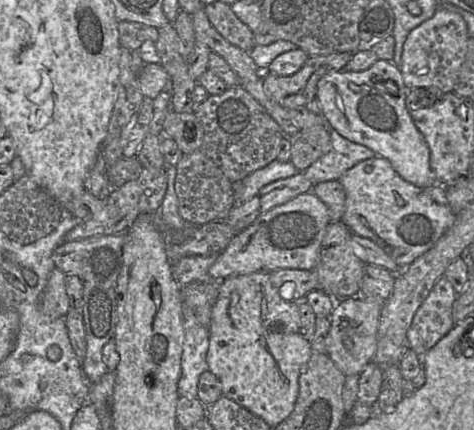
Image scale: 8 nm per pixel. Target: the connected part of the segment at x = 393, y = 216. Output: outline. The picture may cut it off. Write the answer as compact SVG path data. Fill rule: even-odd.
M383 157L361 161L341 177L340 183L346 194L342 221L353 234L379 245L401 270L430 250L455 222L445 186L417 187L402 179Z

